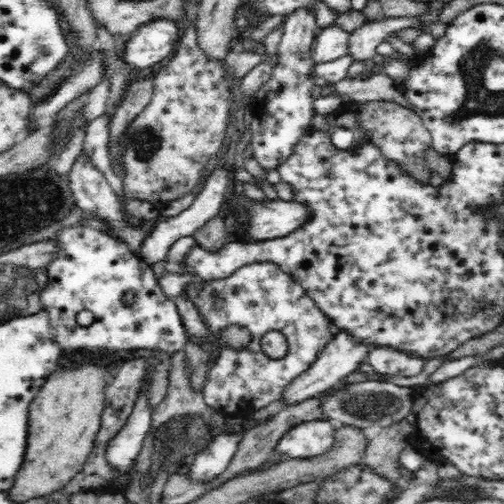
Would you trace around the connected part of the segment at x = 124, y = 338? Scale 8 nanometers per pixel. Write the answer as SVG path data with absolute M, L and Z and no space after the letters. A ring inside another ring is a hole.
M69 225L60 228L57 233L57 238L54 239L59 244L58 258L54 262L50 262L48 269L48 278L45 289L41 292L42 309L46 309L50 314L50 326L53 327L54 341L58 342L61 353L75 353L76 351L92 351L92 353L114 353L116 356L123 356L124 354L130 355L132 352L149 352L150 350L159 350L168 353L184 351L186 344L190 339L190 334L186 331L186 326L182 323L181 315L178 314L178 307L174 303L173 299L169 299L162 292L161 286L156 281L154 270L151 265L141 260L139 256L134 255L125 242L118 241L114 236L109 236L103 231L96 230L88 225ZM128 290L132 290L134 293L134 299L132 304L127 305L122 301L122 296ZM81 310L90 310L94 314L94 320L89 326L78 325L76 321L76 315Z

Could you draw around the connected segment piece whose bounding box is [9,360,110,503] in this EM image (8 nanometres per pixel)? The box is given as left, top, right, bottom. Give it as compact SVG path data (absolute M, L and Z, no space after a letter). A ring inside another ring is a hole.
M72 362L70 366L57 368L46 379L38 395L29 406L28 438L26 440L26 452L21 470L14 478L14 486L10 490L10 498L22 503L32 497L47 497L61 488L78 474L90 452L94 448L98 432L101 430L102 416L105 414L107 398L104 398L104 390L108 387L110 368L100 366L98 362Z

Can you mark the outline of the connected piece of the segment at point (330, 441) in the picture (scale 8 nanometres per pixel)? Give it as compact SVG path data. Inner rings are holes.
M328 420L301 422L279 438L276 452L298 459L320 457L334 446L336 432Z

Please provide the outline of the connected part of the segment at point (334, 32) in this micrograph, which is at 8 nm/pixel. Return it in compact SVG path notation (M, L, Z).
M327 26L317 36L312 59L318 64L348 55L349 38L350 33L339 26Z

